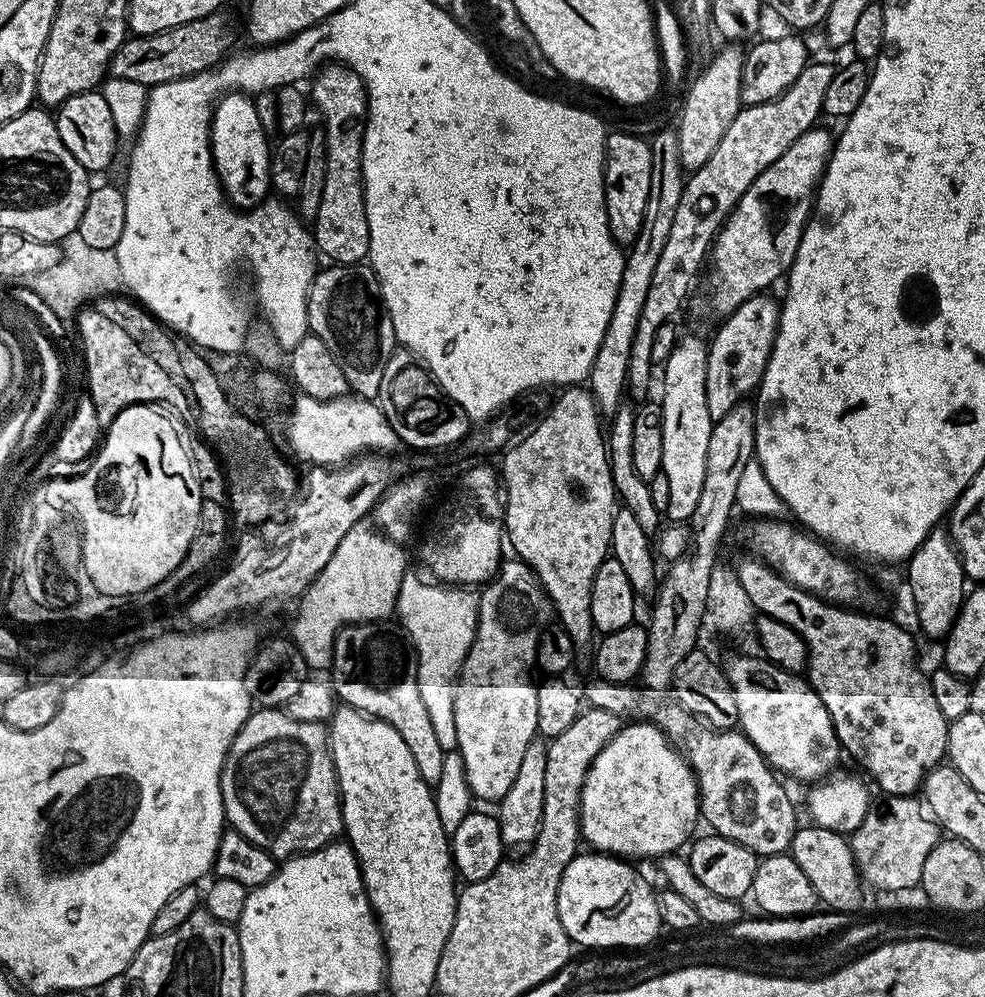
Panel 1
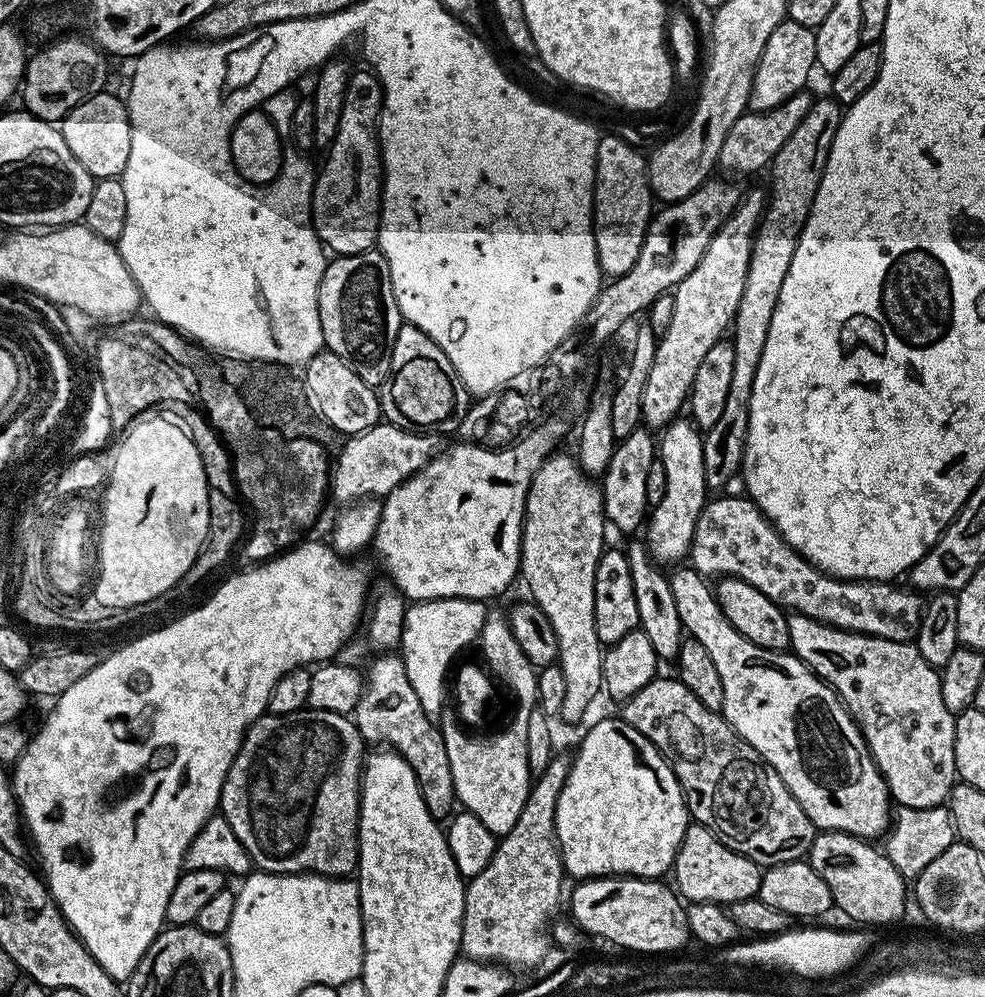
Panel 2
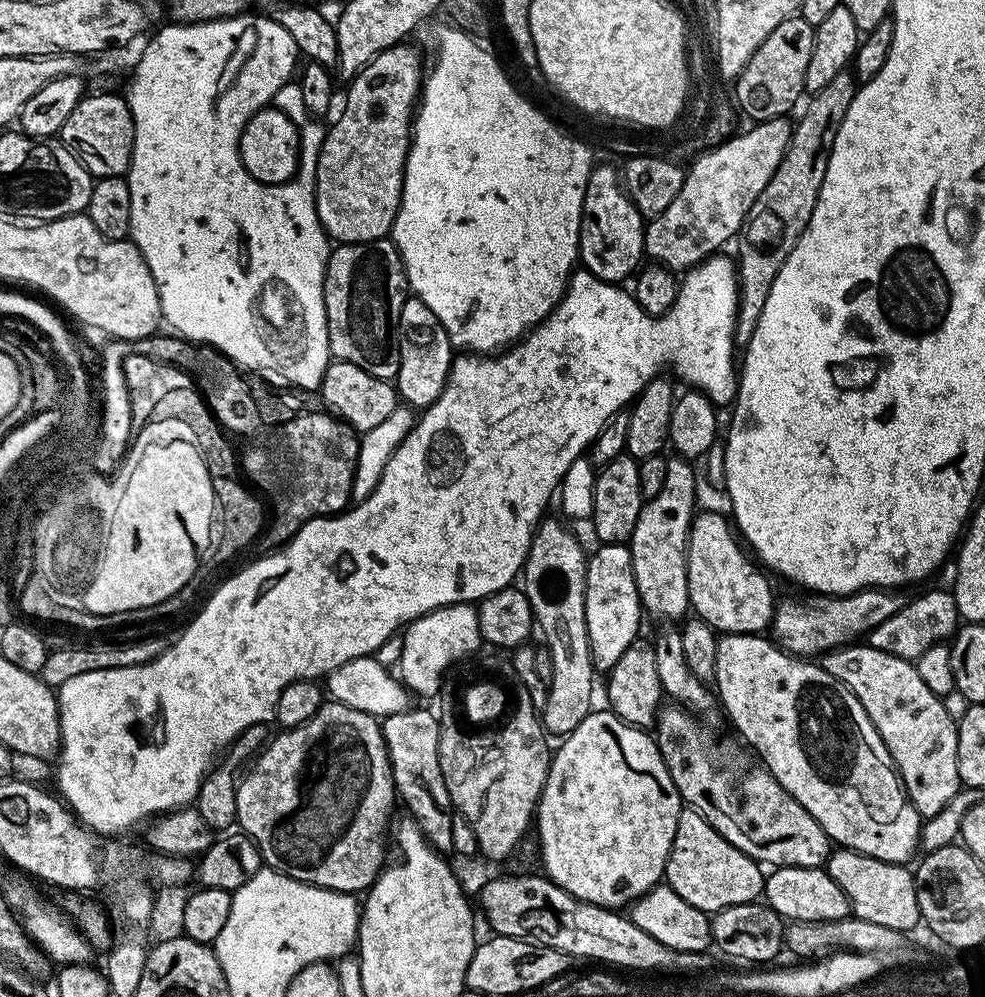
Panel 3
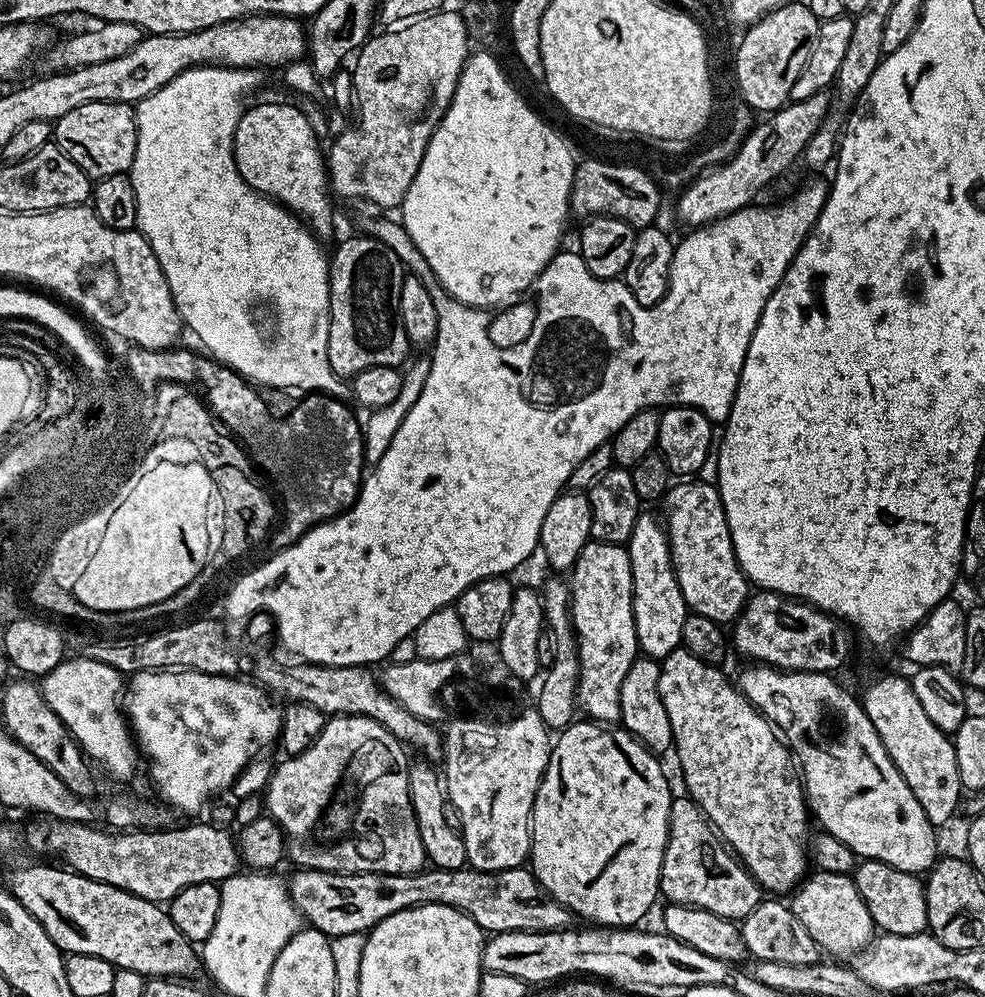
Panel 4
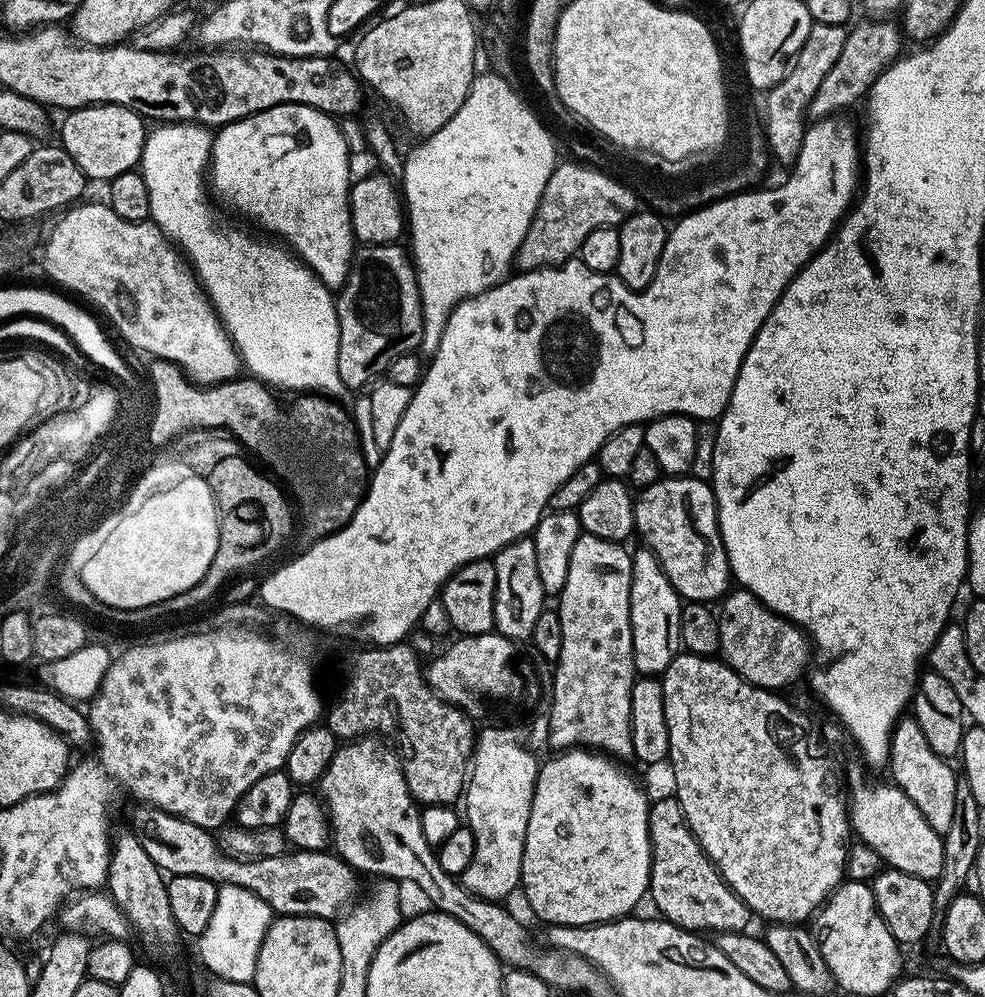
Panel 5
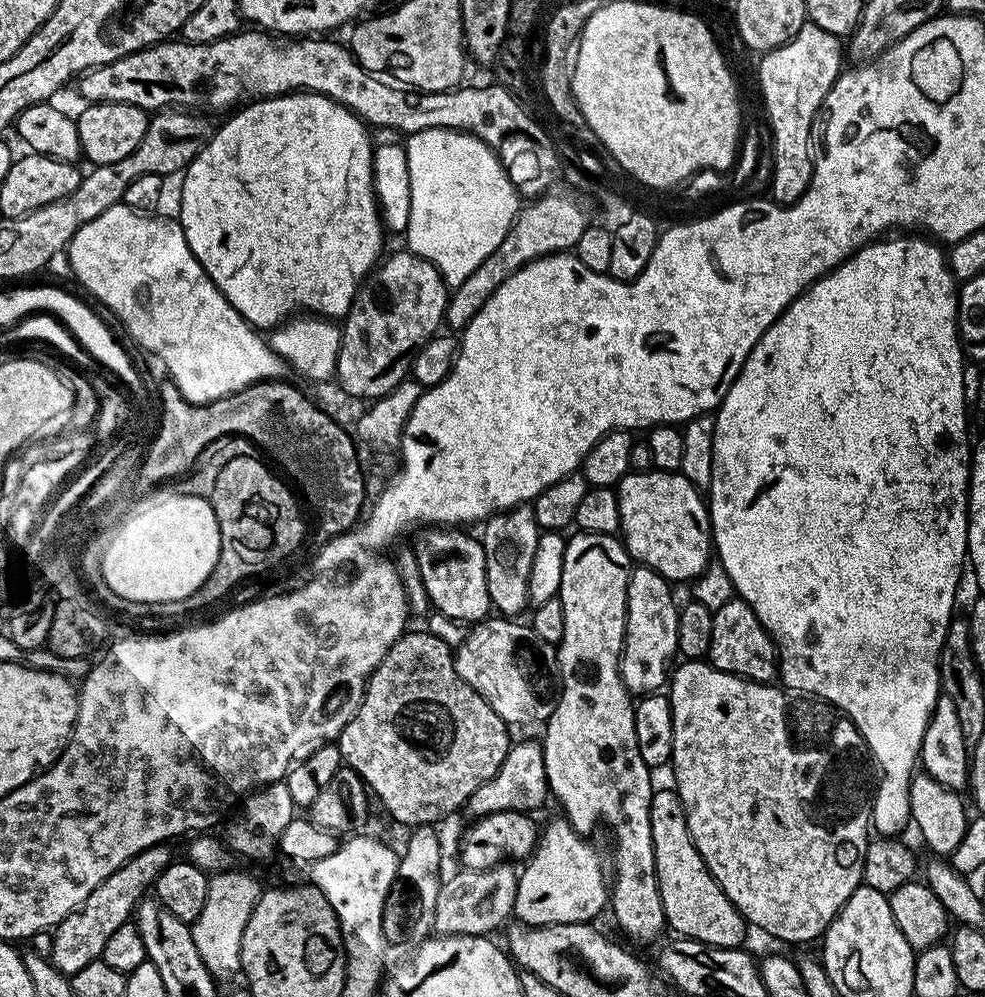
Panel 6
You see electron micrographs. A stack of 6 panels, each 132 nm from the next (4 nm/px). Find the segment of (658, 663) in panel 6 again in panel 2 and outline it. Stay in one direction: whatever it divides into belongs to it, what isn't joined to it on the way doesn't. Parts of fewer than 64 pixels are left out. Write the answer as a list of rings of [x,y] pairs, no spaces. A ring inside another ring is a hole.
[[[677,418],[666,429],[668,436],[659,437],[658,459],[666,466],[666,494],[662,494],[662,502],[651,509],[646,520],[646,543],[648,553],[657,565],[676,566],[680,560],[692,550],[694,526],[698,522],[700,512],[710,496],[706,482],[706,470],[702,466],[702,446],[704,437],[699,428],[688,418]]]

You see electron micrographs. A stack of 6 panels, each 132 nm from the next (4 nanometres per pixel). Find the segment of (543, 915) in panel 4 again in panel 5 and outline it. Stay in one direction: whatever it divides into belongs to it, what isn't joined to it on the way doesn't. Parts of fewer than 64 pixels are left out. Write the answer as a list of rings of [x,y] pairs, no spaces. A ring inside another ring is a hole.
[[[137,803],[135,807],[130,821],[132,832],[138,842],[142,842],[142,850],[146,850],[160,871],[169,877],[193,876],[206,878],[218,886],[242,886],[242,890],[258,894],[262,902],[272,907],[273,913],[282,916],[336,918],[357,899],[361,877],[355,868],[331,851],[285,850],[274,858],[240,860],[237,856],[228,855],[209,829],[186,822],[152,804]]]

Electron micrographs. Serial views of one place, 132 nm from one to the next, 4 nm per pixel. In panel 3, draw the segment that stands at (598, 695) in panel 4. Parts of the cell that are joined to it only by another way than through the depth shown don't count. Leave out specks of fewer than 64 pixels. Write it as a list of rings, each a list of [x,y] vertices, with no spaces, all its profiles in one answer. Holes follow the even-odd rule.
[[[600,544],[597,552],[587,557],[588,569],[586,570],[586,634],[590,642],[592,667],[597,673],[607,674],[612,671],[614,662],[626,654],[626,646],[630,646],[641,635],[640,595],[638,586],[634,582],[632,569],[632,549],[628,544]]]

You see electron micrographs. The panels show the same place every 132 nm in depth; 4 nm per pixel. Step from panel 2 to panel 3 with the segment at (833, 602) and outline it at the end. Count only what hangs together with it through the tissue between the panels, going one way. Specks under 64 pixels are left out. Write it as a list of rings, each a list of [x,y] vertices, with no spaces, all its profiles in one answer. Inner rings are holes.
[[[936,588],[933,592],[924,592],[921,596],[913,595],[894,618],[882,622],[882,626],[874,626],[866,637],[866,643],[874,650],[886,650],[903,660],[915,662],[932,644],[945,643],[956,635],[962,621],[958,614],[958,606],[954,602],[951,591]]]

